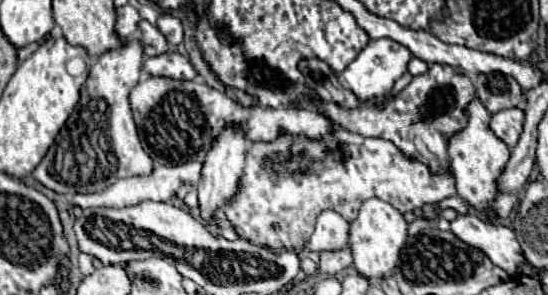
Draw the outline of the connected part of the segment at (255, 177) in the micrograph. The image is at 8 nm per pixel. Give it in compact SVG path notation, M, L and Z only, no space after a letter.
M335 129L333 137L325 137L325 141L305 141L303 137L279 137L269 145L253 145L251 151L247 153L241 189L233 205L225 207L223 213L233 223L235 231L241 237L247 237L251 243L267 245L271 249L301 251L309 237L313 235L317 215L325 209L333 209L341 213L347 221L353 221L363 201L371 197L389 201L395 209L413 211L421 205L437 203L451 195L455 195L455 177L451 169L445 173L435 173L425 163L409 159L391 141L363 137L347 129Z

